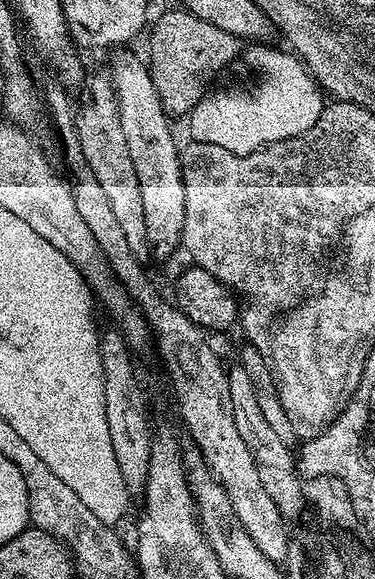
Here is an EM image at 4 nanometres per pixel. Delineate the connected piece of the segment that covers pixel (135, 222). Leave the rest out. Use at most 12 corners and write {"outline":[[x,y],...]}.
{"outline":[[106,74],[75,115],[81,153],[132,251],[152,258],[141,185]]}

